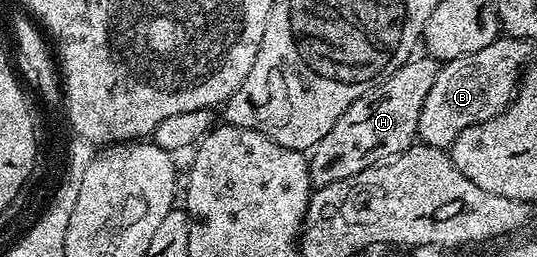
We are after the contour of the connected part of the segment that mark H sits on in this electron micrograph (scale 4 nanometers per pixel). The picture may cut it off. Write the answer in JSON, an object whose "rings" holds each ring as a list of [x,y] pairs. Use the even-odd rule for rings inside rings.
{"rings":[[[409,58],[385,79],[385,95],[374,89],[359,97],[359,101],[352,103],[343,117],[331,125],[331,133],[315,144],[308,156],[309,181],[314,188],[331,185],[331,181],[343,181],[343,177],[355,177],[355,173],[363,173],[363,169],[393,159],[413,146],[423,101],[427,101],[427,93],[431,93],[439,70],[438,60],[417,58]]]}

